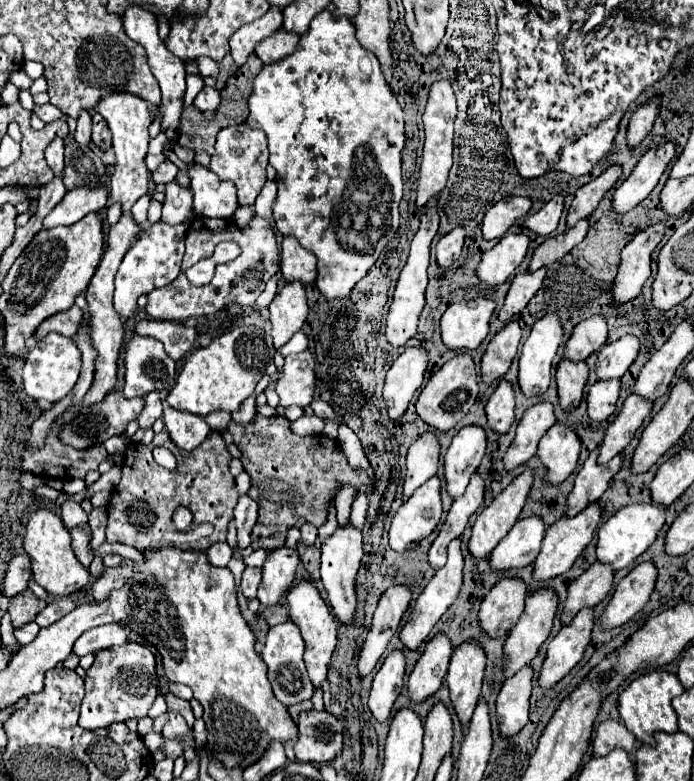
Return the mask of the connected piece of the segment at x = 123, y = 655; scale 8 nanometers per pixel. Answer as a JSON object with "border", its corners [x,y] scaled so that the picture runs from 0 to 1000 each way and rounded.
{"border":[[[184,823],[138,836],[135,851],[124,859],[124,890],[118,895],[112,928],[137,935],[167,923],[205,921],[213,915],[222,895],[231,890],[225,867],[225,841],[205,823]]]}

